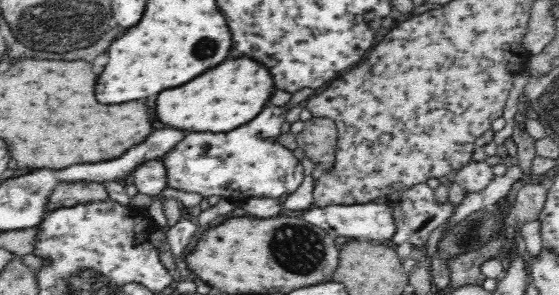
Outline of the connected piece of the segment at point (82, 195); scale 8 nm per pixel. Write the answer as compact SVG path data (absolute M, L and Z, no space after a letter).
M72 182L72 184L56 186L46 200L46 207L50 212L64 206L76 206L76 204L86 202L104 202L110 198L110 190L106 190L104 183Z

